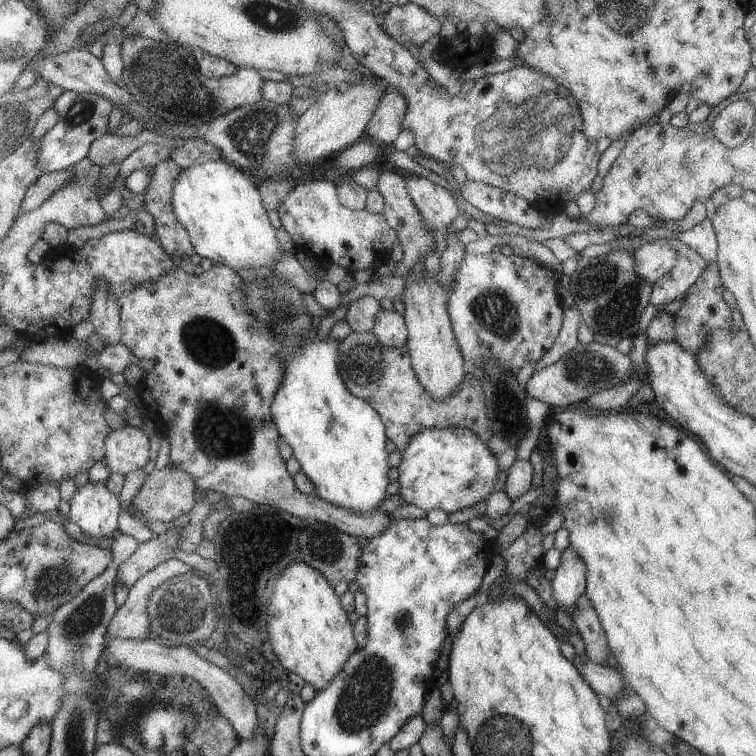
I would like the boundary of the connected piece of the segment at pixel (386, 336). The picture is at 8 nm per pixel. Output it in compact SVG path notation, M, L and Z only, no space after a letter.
M381 309L375 316L371 330L386 347L398 347L406 342L406 324L404 316L395 310Z

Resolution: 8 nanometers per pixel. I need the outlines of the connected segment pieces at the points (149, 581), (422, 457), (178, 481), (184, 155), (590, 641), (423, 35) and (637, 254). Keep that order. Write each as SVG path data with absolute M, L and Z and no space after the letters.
M171 558L154 566L150 571L143 573L129 588L125 601L114 612L106 628L107 640L112 638L143 640L150 638L148 612L146 611L149 595L157 586L162 586L168 579L177 575L193 572L194 569L182 563L179 559Z
M424 428L416 432L401 452L398 466L398 493L404 504L414 504L425 512L469 508L487 498L493 490L497 467L495 455L477 433L466 428Z
M150 467L147 469L146 477L140 490L132 498L131 511L143 521L171 521L181 514L189 514L196 503L193 497L196 490L196 483L189 473L175 467L171 469L164 467L160 470Z
M188 138L183 143L176 145L169 158L183 170L193 165L220 159L221 154L219 148L213 144Z
M584 592L580 594L570 618L582 638L586 657L595 664L605 665L606 656L609 655L606 636L593 605Z
M411 2L392 5L383 16L380 24L383 32L403 46L411 42L418 48L435 36L441 26L437 17Z
M662 240L645 242L631 253L635 260L636 275L650 285L665 274L676 261L676 250Z

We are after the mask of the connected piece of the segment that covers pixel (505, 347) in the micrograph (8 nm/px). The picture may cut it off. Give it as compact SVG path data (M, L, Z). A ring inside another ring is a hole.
M492 251L479 255L464 254L464 257L459 261L457 270L454 272L452 287L447 292L447 305L452 321L452 331L455 333L456 340L459 342L460 352L463 354L465 362L471 362L475 366L480 366L485 361L495 361L496 363L502 363L507 370L515 374L523 364L527 364L531 360L537 362L551 348L560 328L563 328L565 304L562 303L561 292L557 292L557 284L561 284L561 274L558 274L552 268L545 268L544 265L538 265L536 261L522 256L505 256L502 253Z

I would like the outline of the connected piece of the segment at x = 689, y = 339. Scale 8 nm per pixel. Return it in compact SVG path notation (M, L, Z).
M707 262L703 272L688 288L687 298L673 316L675 316L675 342L693 355L704 347L704 340L713 330L733 328L733 309L729 308L729 300L725 300L725 285L720 280L718 266L715 262Z

